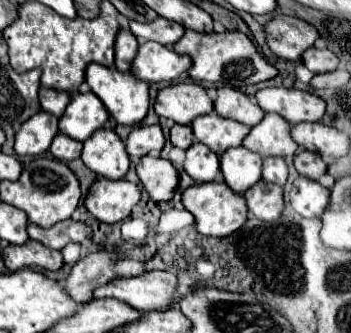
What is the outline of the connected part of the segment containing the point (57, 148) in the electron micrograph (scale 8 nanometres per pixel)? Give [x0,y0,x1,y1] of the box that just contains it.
[50,133,82,161]

